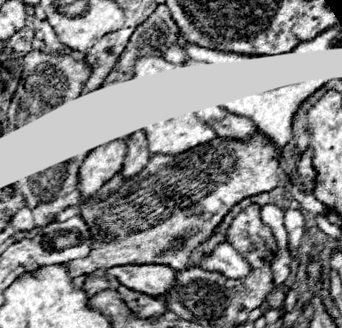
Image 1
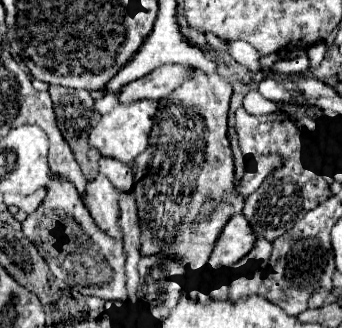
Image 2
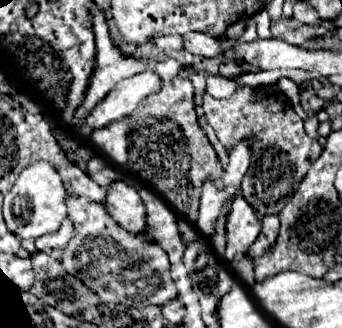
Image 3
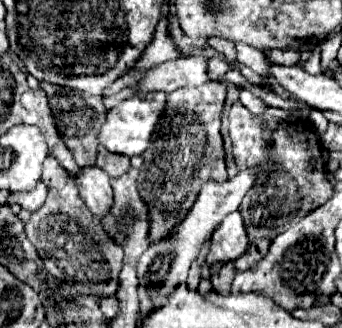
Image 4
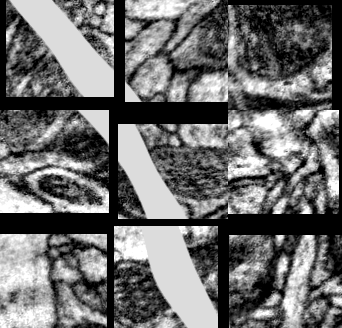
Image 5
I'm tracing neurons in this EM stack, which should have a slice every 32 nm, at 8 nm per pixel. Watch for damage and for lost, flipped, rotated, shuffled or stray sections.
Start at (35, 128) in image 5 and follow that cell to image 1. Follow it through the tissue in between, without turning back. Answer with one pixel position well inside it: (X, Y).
(39, 110)

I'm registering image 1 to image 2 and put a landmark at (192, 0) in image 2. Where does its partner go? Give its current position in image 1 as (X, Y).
(321, 102)

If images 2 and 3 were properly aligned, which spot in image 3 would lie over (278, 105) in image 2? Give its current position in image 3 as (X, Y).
(243, 81)

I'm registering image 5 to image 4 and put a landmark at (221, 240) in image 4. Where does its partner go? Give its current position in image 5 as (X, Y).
(93, 260)

